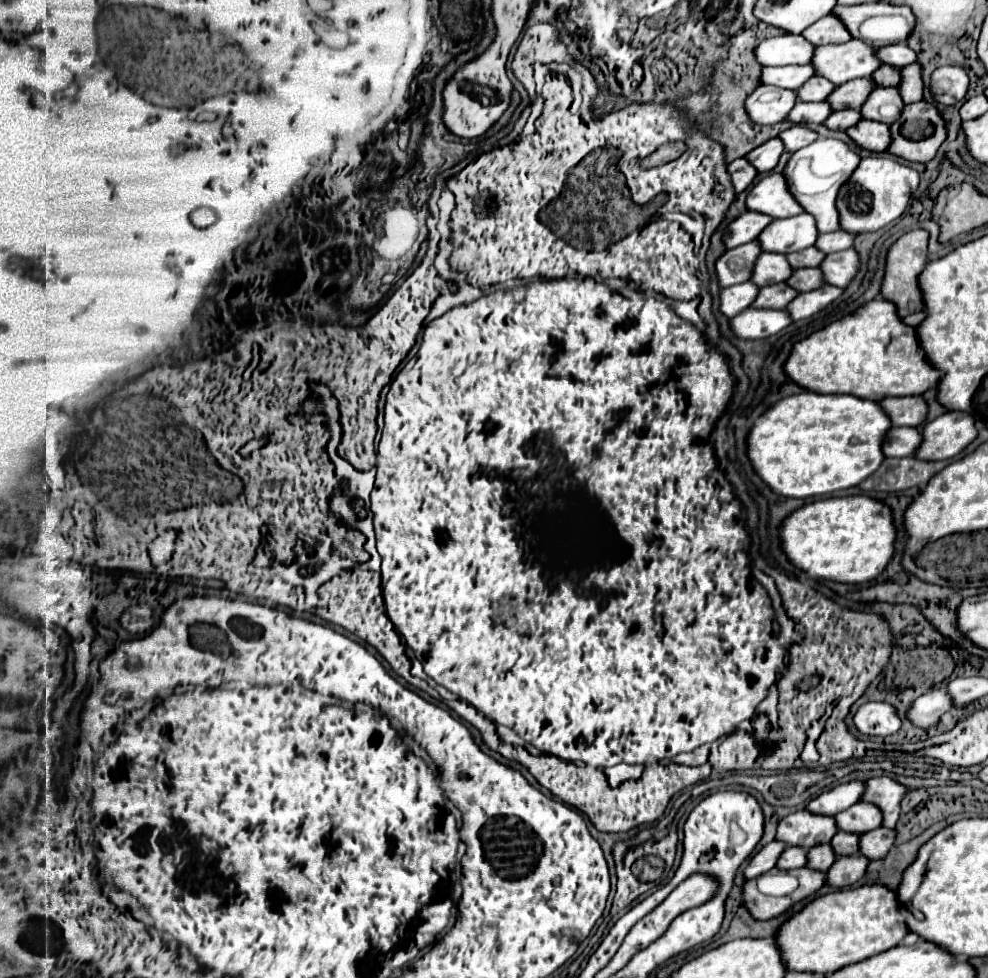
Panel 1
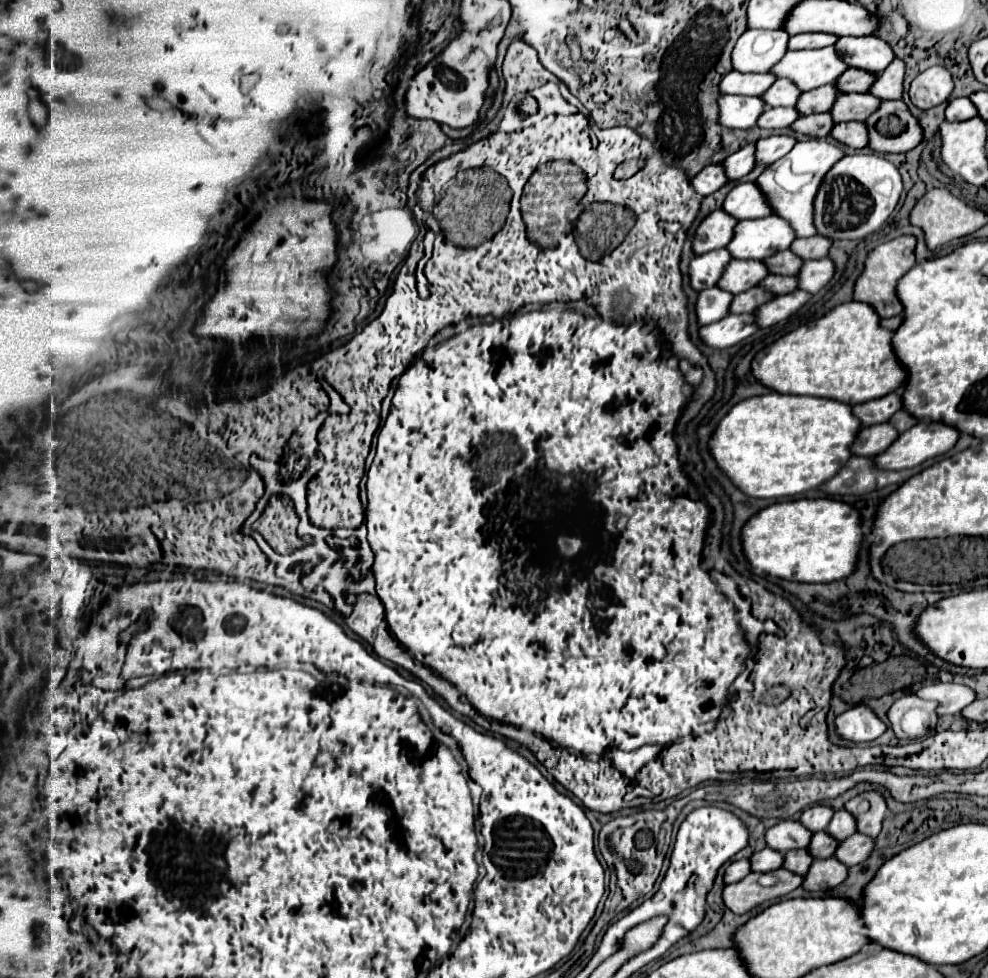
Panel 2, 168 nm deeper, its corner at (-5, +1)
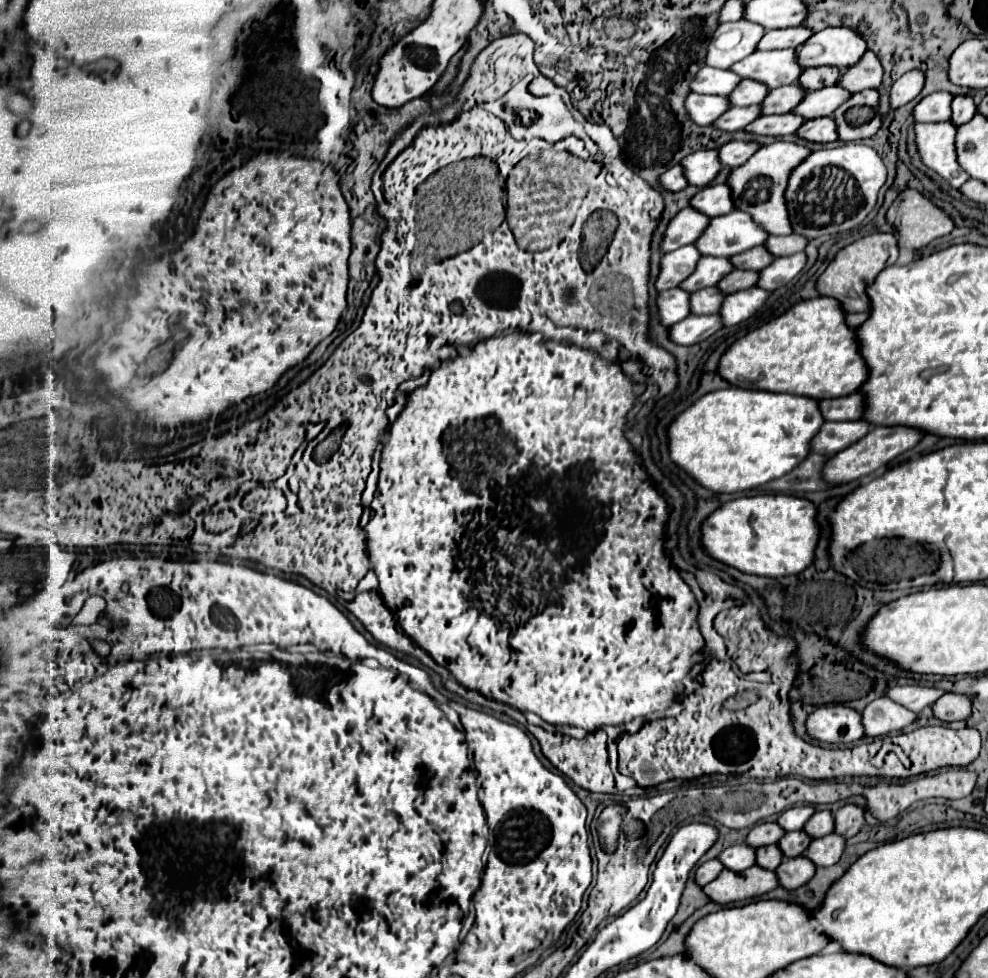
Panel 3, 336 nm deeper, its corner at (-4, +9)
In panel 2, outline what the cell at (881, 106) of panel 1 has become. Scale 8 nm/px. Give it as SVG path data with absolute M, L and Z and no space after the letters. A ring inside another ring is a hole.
M839 94L829 110L831 120L835 124L839 122L849 122L849 120L857 120L863 122L873 110L877 110L879 106L879 98L873 98L871 94Z

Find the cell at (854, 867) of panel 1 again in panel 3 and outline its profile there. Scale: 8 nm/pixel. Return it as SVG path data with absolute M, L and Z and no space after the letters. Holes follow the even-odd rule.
M796 856L796 858L784 860L776 868L776 874L778 874L780 886L784 886L786 890L796 890L816 874L816 864L810 858Z

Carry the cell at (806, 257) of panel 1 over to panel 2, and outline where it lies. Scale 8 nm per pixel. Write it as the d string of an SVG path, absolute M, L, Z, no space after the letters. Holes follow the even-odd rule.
M783 250L783 252L777 252L777 254L769 256L769 258L765 258L763 264L767 266L769 274L795 276L797 270L801 268L801 258L793 256L793 252L789 252L789 250Z

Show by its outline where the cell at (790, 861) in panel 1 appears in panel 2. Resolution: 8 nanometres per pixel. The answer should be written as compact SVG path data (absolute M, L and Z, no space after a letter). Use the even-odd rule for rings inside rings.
M763 848L759 852L755 852L751 858L751 872L773 872L777 868L781 868L783 864L783 854L781 852L773 852L769 848Z

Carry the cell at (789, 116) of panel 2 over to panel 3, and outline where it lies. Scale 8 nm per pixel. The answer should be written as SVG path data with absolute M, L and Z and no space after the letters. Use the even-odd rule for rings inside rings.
M760 104L756 106L744 106L744 108L732 108L728 110L722 118L718 118L712 126L714 128L720 128L720 130L728 130L728 132L736 132L736 130L742 130L744 126L752 124L754 120L758 120L762 114L760 114Z

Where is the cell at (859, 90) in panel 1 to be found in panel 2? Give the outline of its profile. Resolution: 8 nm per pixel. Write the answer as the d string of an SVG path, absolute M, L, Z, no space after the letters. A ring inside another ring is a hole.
M833 84L819 86L817 90L807 90L799 96L795 110L801 116L815 114L815 112L829 112L829 106L833 106L833 98L837 98L837 88Z

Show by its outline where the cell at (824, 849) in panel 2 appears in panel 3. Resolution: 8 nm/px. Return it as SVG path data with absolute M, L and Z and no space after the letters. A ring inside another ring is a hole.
M796 830L796 832L788 832L788 836L780 840L780 848L786 858L794 858L794 856L802 856L804 848L808 848L810 842L812 836L804 834L804 830Z

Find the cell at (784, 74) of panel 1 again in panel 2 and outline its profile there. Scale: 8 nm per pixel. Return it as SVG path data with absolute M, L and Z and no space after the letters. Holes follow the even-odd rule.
M725 74L719 82L719 94L739 94L739 96L759 96L761 90L767 90L775 78L769 74Z

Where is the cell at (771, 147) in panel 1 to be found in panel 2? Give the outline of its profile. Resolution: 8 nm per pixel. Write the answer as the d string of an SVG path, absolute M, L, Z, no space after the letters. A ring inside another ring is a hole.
M753 144L749 146L743 146L741 150L737 150L735 154L731 154L729 158L725 158L721 162L723 170L725 170L725 176L729 180L739 180L743 178L745 174L749 174L755 166L753 166Z

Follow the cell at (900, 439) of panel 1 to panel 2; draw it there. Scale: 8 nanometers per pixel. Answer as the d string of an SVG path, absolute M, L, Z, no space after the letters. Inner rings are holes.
M877 424L877 426L867 426L859 430L855 442L849 446L849 450L857 456L877 456L881 450L893 442L897 436L897 430L891 424Z

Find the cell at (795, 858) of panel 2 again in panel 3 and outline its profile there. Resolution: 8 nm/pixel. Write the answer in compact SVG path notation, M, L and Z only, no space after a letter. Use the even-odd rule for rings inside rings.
M772 844L772 846L764 846L764 848L758 848L758 866L762 868L772 868L776 870L776 866L780 866L780 860L784 858L784 852L778 848L778 844Z

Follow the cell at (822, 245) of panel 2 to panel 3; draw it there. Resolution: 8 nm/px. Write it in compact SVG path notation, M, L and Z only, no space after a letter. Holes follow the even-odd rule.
M788 234L788 236L770 236L766 242L766 248L774 254L774 256L790 256L796 252L804 252L804 248L808 246L808 238L804 238L802 234Z

